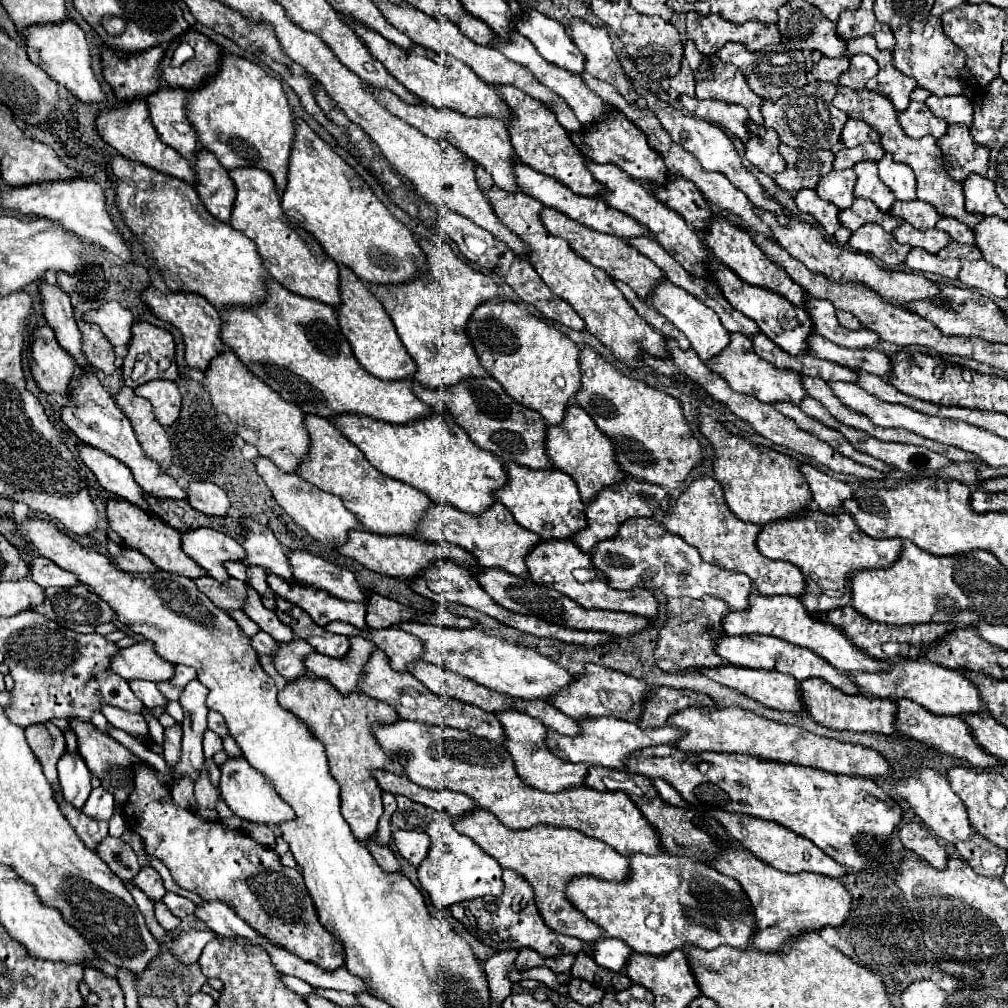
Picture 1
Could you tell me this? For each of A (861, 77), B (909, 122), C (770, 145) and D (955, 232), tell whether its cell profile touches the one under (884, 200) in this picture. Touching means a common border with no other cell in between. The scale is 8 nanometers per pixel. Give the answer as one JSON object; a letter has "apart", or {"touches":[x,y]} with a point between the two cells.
{"A":"apart","B":"apart","C":"apart","D":"apart"}

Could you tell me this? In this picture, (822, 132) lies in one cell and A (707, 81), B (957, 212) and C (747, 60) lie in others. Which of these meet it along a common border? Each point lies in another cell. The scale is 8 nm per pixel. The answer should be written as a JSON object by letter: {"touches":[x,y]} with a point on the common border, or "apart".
{"A":{"touches":[761,113]},"B":{"touches":[836,106]},"C":{"touches":[787,94]}}

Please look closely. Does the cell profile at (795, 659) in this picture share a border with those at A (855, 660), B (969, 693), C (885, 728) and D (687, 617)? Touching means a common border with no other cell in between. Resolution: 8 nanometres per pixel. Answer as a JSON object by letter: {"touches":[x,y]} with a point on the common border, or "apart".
{"A":{"touches":[794,644]},"B":{"touches":[857,685]},"C":{"touches":[832,685]},"D":{"touches":[717,652]}}

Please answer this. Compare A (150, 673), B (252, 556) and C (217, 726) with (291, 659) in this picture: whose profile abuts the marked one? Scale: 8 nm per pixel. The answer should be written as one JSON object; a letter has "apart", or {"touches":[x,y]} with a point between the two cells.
{"A":"apart","B":"apart","C":"apart"}

